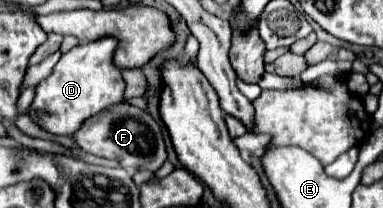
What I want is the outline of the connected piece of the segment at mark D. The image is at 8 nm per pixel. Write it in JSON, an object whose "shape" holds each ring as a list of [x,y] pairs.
{"shape":[[[102,37],[90,43],[80,43],[60,57],[54,71],[36,85],[32,111],[48,111],[46,117],[36,119],[42,129],[54,135],[72,135],[90,115],[96,115],[98,111],[124,101],[126,81],[122,77],[122,69],[114,65],[116,47],[118,39]]]}

